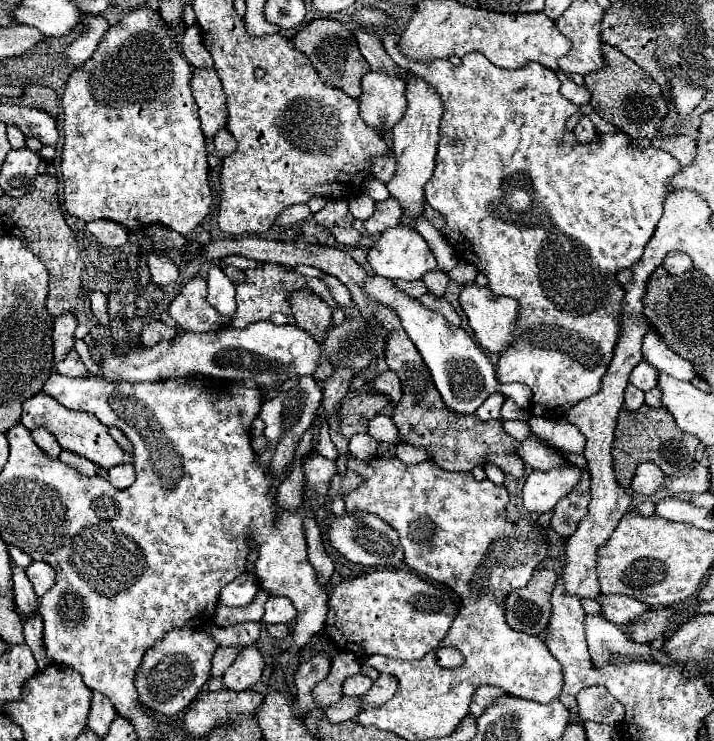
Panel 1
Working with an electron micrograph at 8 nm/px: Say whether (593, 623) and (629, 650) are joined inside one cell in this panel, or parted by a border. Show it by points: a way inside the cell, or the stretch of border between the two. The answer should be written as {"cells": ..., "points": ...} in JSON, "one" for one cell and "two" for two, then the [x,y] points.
{"cells":"one","points":[[613,637]]}

